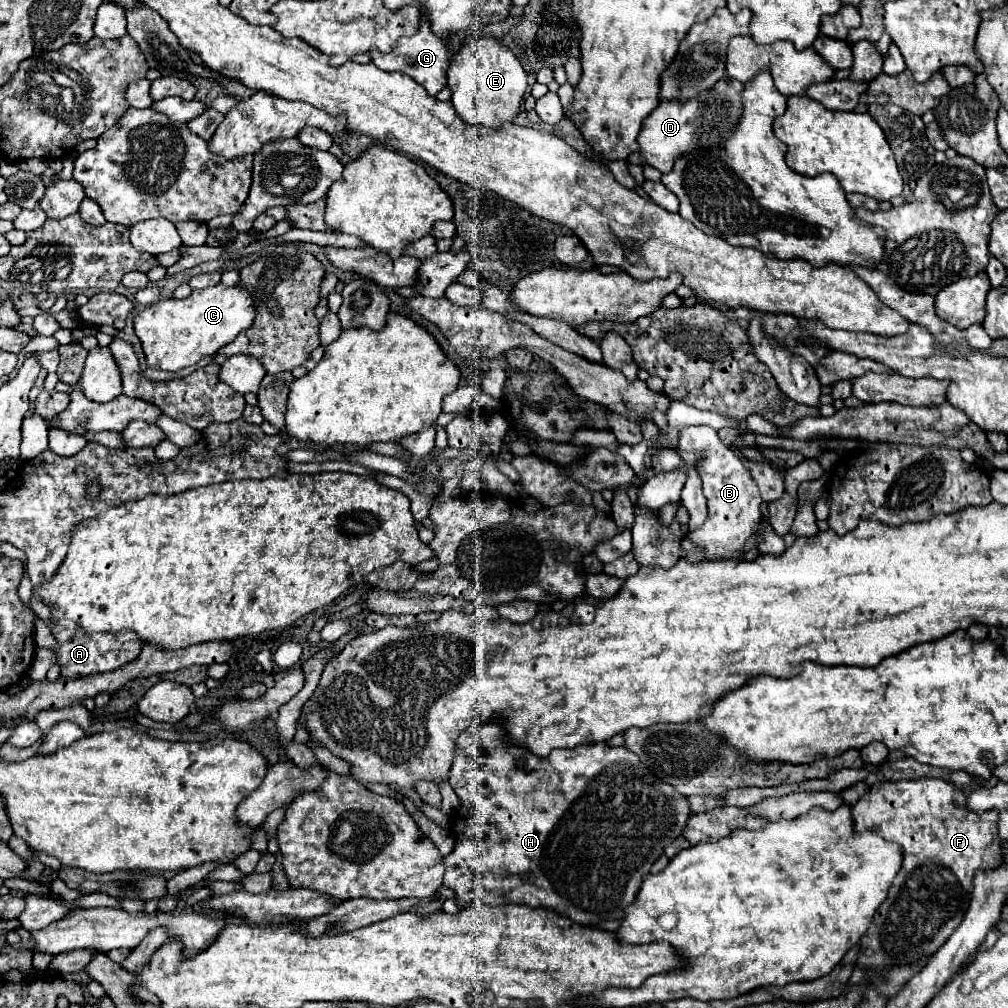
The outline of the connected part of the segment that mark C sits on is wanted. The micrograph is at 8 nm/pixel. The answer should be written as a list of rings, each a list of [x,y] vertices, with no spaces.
[[[206,287],[192,291],[186,299],[164,299],[146,307],[134,317],[134,329],[142,341],[146,363],[152,369],[178,371],[198,363],[204,357],[216,355],[218,349],[232,343],[242,331],[254,323],[254,301],[240,287]]]

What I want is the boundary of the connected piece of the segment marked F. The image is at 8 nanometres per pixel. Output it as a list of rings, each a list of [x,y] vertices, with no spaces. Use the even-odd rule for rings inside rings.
[[[912,779],[912,781],[884,781],[866,791],[856,809],[852,809],[854,831],[864,833],[878,829],[886,841],[898,843],[902,847],[904,863],[898,871],[886,901],[878,907],[874,921],[860,941],[858,967],[866,969],[890,969],[896,965],[914,965],[920,959],[932,955],[942,947],[942,943],[954,933],[954,929],[964,919],[970,905],[970,887],[978,871],[994,869],[1002,863],[1000,839],[994,821],[986,821],[966,809],[966,795],[944,779]]]

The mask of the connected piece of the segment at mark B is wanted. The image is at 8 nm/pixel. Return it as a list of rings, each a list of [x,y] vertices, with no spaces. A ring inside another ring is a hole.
[[[686,427],[680,431],[678,451],[692,451],[700,455],[696,471],[702,479],[704,497],[708,499],[708,517],[698,527],[688,531],[688,539],[704,551],[708,561],[720,559],[744,559],[744,543],[758,531],[762,521],[762,497],[750,471],[744,467],[742,459],[720,441],[718,431],[712,427]]]

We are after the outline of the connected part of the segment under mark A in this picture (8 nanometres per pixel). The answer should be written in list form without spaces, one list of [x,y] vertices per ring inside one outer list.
[[[52,609],[52,619],[54,619],[54,637],[58,641],[56,657],[58,657],[58,665],[60,665],[60,675],[64,677],[78,677],[78,675],[92,675],[92,673],[106,673],[106,671],[114,671],[118,667],[122,667],[124,663],[130,663],[130,659],[136,659],[140,649],[142,649],[142,641],[132,633],[132,631],[120,631],[118,635],[110,635],[110,633],[84,633],[74,621],[66,619],[60,611]]]

